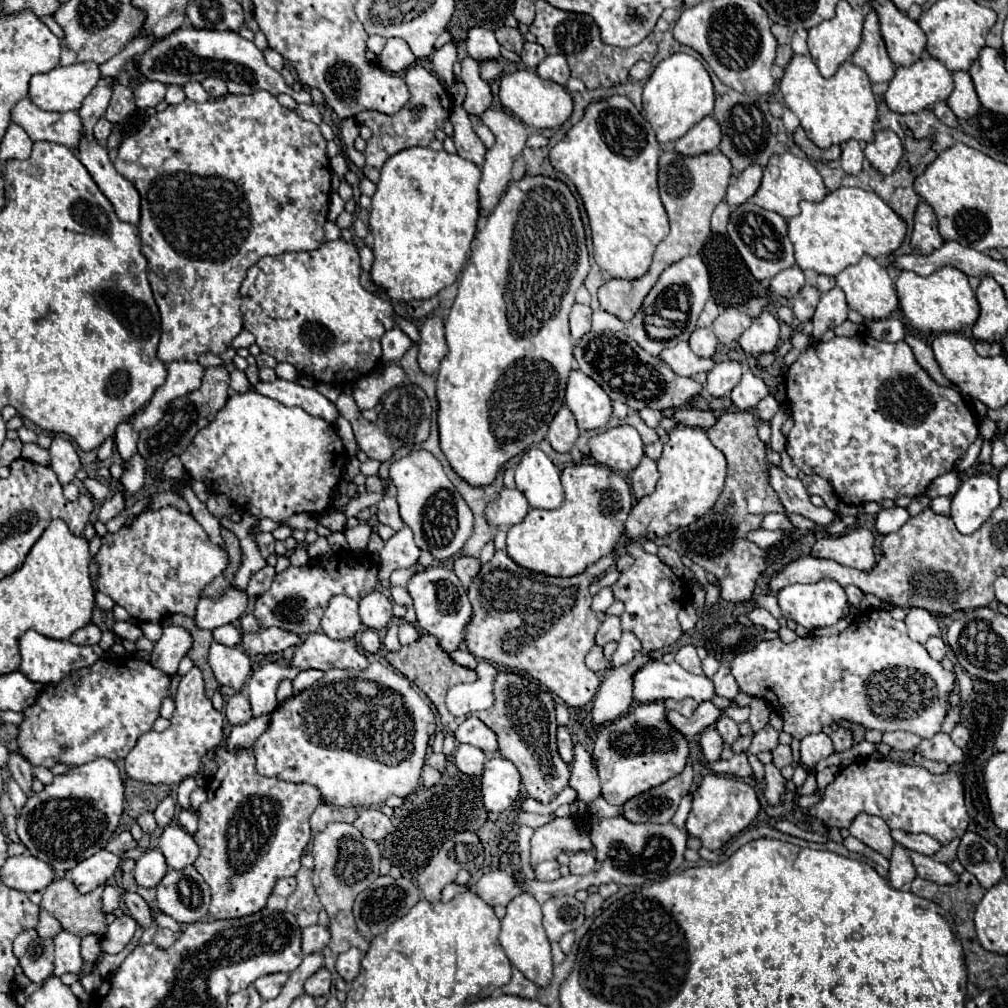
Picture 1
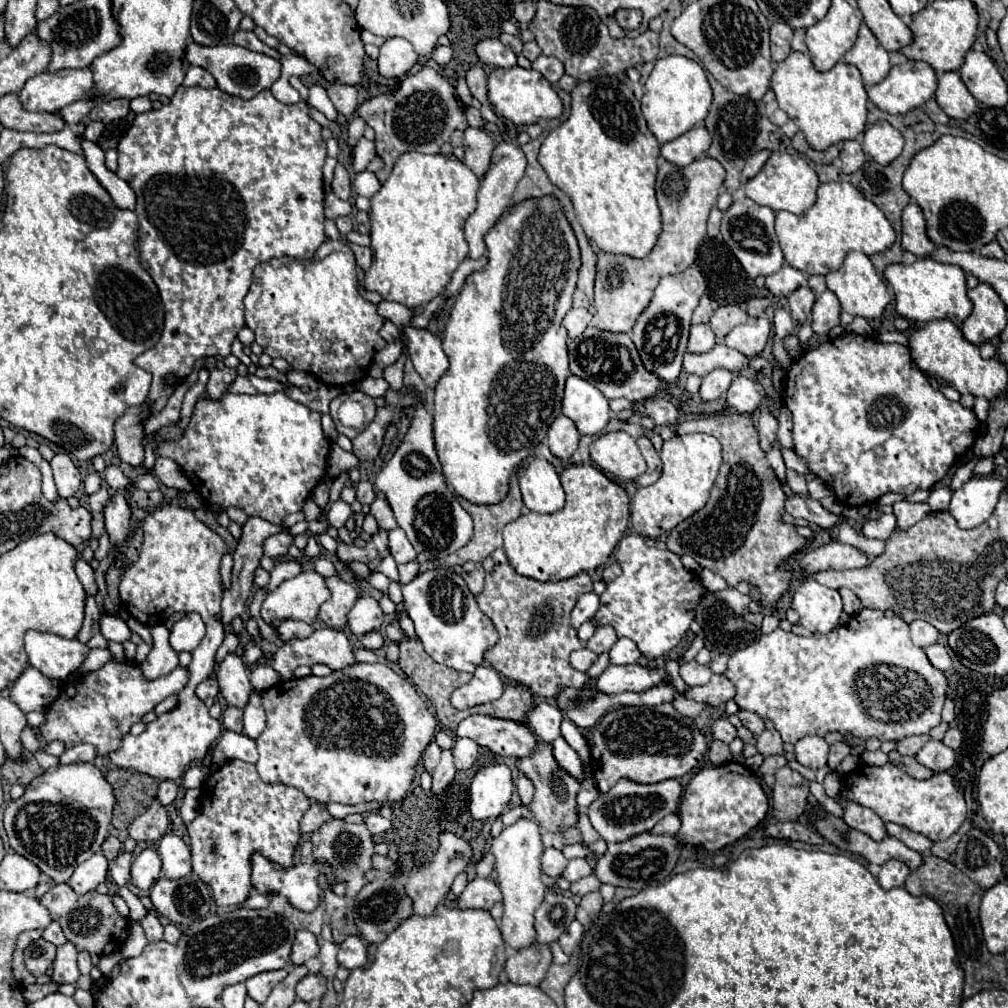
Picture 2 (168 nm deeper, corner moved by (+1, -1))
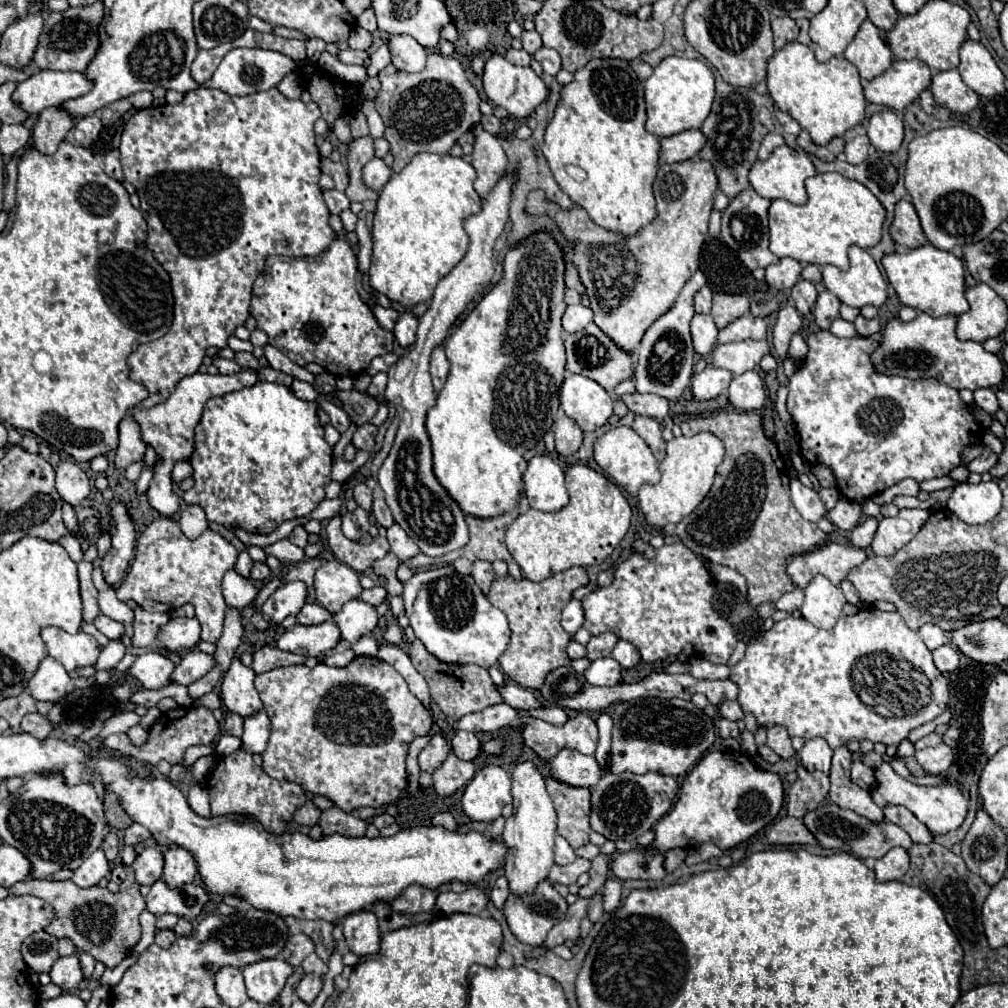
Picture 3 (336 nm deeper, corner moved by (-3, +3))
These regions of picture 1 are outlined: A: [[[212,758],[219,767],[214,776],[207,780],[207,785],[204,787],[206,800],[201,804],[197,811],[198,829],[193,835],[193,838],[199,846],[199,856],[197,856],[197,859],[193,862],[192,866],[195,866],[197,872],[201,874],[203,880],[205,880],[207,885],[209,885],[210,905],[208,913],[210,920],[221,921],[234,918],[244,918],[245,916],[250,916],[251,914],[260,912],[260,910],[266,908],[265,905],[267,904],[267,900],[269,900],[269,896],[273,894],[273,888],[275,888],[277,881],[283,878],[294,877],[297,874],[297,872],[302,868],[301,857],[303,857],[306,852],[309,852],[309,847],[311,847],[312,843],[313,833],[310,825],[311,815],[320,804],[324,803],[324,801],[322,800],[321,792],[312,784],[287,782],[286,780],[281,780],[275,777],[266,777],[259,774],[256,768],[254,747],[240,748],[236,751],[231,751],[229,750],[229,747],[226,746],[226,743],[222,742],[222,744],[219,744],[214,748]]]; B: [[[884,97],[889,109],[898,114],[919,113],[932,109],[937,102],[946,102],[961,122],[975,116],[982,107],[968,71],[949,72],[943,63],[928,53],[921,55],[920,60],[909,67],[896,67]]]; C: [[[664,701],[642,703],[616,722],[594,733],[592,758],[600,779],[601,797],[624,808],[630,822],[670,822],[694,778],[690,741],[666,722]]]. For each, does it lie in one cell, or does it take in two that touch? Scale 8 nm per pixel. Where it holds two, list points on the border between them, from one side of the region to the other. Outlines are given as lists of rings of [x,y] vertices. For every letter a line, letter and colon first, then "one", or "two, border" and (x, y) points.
A: one
B: two, border (952, 73), (953, 89), (946, 101)
C: two, border (690, 759), (679, 773), (663, 783), (631, 797), (621, 806)

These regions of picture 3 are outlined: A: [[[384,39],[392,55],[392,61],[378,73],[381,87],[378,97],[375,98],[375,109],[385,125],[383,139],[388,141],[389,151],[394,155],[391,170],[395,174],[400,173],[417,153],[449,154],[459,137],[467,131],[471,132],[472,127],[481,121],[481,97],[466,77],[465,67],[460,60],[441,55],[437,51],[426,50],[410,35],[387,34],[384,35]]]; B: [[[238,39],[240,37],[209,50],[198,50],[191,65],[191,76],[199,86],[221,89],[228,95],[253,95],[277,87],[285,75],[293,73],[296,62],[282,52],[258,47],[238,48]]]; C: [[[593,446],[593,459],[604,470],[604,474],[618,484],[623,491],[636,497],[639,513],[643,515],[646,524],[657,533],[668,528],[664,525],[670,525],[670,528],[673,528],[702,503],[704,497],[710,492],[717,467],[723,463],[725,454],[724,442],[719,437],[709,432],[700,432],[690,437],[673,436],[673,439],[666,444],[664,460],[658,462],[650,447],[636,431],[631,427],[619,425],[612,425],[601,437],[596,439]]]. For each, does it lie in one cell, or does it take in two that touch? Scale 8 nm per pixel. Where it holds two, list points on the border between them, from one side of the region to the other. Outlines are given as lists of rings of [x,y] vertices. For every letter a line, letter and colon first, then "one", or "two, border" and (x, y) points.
A: two, border (430, 51), (424, 66), (418, 71), (399, 70), (390, 64)
B: two, border (237, 48), (232, 48), (220, 60), (207, 85)
C: two, border (659, 462), (658, 472), (660, 478), (654, 483), (646, 482), (637, 491), (637, 496)

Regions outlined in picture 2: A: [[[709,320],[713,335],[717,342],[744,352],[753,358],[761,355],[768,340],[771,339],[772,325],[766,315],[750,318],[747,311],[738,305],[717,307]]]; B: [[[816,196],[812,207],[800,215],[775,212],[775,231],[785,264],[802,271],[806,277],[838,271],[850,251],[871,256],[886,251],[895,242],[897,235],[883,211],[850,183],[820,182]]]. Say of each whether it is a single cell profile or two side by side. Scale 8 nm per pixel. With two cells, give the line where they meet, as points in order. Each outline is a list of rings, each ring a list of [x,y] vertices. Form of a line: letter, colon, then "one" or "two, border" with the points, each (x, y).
A: two, border (749, 317), (745, 322), (735, 326), (722, 339), (723, 341)
B: one

